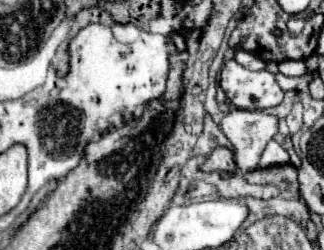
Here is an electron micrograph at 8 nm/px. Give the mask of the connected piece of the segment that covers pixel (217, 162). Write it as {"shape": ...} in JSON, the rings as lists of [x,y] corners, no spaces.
{"shape":[[[216,148],[208,156],[208,160],[204,162],[202,170],[204,172],[214,172],[214,170],[218,170],[218,172],[232,172],[232,170],[236,170],[234,152],[230,148]]]}

